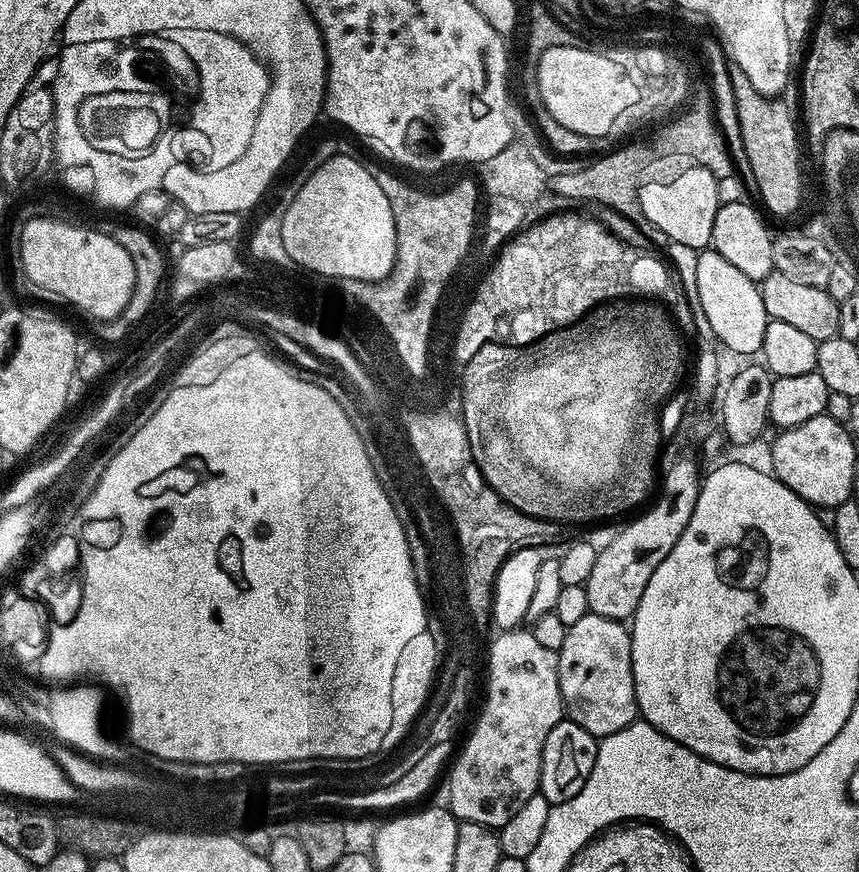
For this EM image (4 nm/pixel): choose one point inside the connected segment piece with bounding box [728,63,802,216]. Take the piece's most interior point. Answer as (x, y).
(770, 138)

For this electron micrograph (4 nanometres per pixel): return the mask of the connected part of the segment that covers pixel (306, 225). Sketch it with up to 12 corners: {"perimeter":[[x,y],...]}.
{"perimeter":[[355,155],[319,166],[289,204],[293,265],[384,280],[394,214]]}

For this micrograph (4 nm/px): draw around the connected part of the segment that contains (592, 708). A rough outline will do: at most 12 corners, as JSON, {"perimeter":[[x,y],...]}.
{"perimeter":[[589,612],[558,655],[567,719],[597,738],[637,719],[632,633]]}

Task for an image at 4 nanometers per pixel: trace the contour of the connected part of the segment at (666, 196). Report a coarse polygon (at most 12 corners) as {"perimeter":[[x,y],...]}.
{"perimeter":[[692,166],[641,187],[640,215],[684,248],[711,245],[718,176]]}

